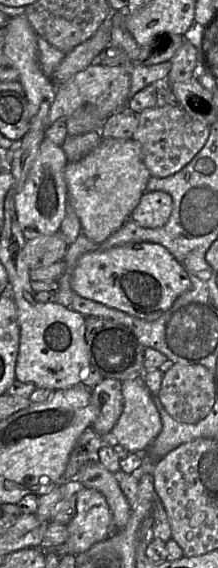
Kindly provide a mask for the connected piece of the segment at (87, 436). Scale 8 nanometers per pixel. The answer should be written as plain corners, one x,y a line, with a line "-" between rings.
91,427
87,428
72,449
65,472
62,475
63,480
70,481
83,464
91,460
97,460
99,449
110,446
112,438
112,432
106,436
100,436

